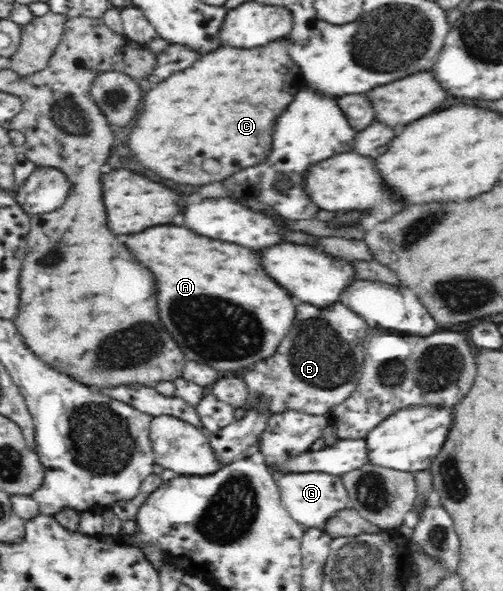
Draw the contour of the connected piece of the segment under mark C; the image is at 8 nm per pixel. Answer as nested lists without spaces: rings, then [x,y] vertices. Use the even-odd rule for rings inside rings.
[[[283,39],[267,42],[265,45],[259,46],[253,49],[230,49],[230,48],[217,48],[212,52],[204,54],[202,59],[198,59],[192,67],[184,69],[184,71],[176,71],[172,75],[168,75],[164,81],[160,81],[154,89],[150,89],[144,99],[142,100],[142,107],[140,107],[140,113],[138,117],[134,119],[134,125],[130,127],[130,133],[128,133],[128,149],[130,149],[130,155],[136,159],[136,163],[166,179],[166,181],[174,181],[174,183],[186,183],[186,185],[204,185],[204,183],[212,183],[214,179],[220,179],[220,177],[228,177],[232,175],[234,171],[240,171],[244,167],[250,167],[250,165],[256,165],[258,161],[262,161],[262,157],[266,157],[266,149],[270,149],[270,141],[272,141],[272,129],[274,129],[274,121],[276,117],[286,109],[286,105],[294,99],[294,95],[298,91],[288,91],[288,89],[300,89],[302,87],[302,79],[300,79],[300,71],[298,66],[294,64],[287,53],[286,47],[287,41]],[[206,159],[214,159],[222,165],[220,169],[220,177],[216,177],[216,173],[208,173],[206,169],[202,169],[202,163]]]

